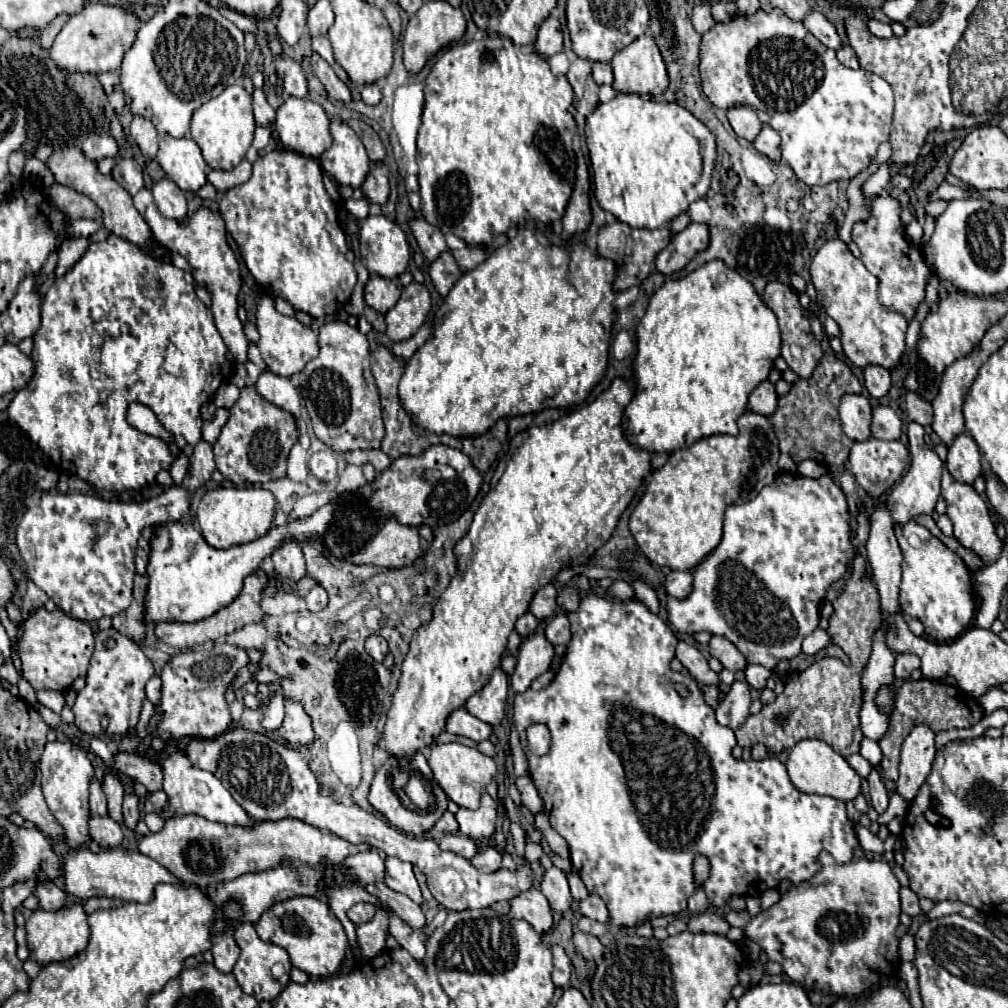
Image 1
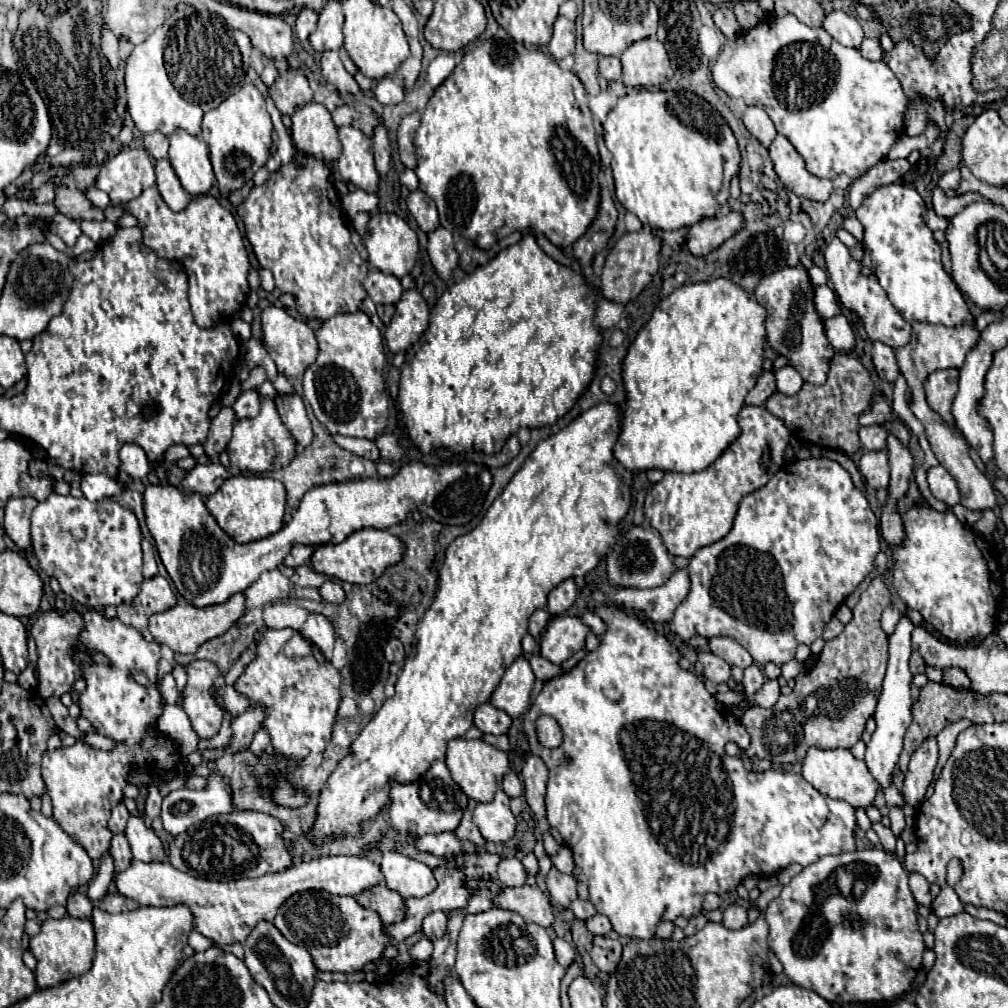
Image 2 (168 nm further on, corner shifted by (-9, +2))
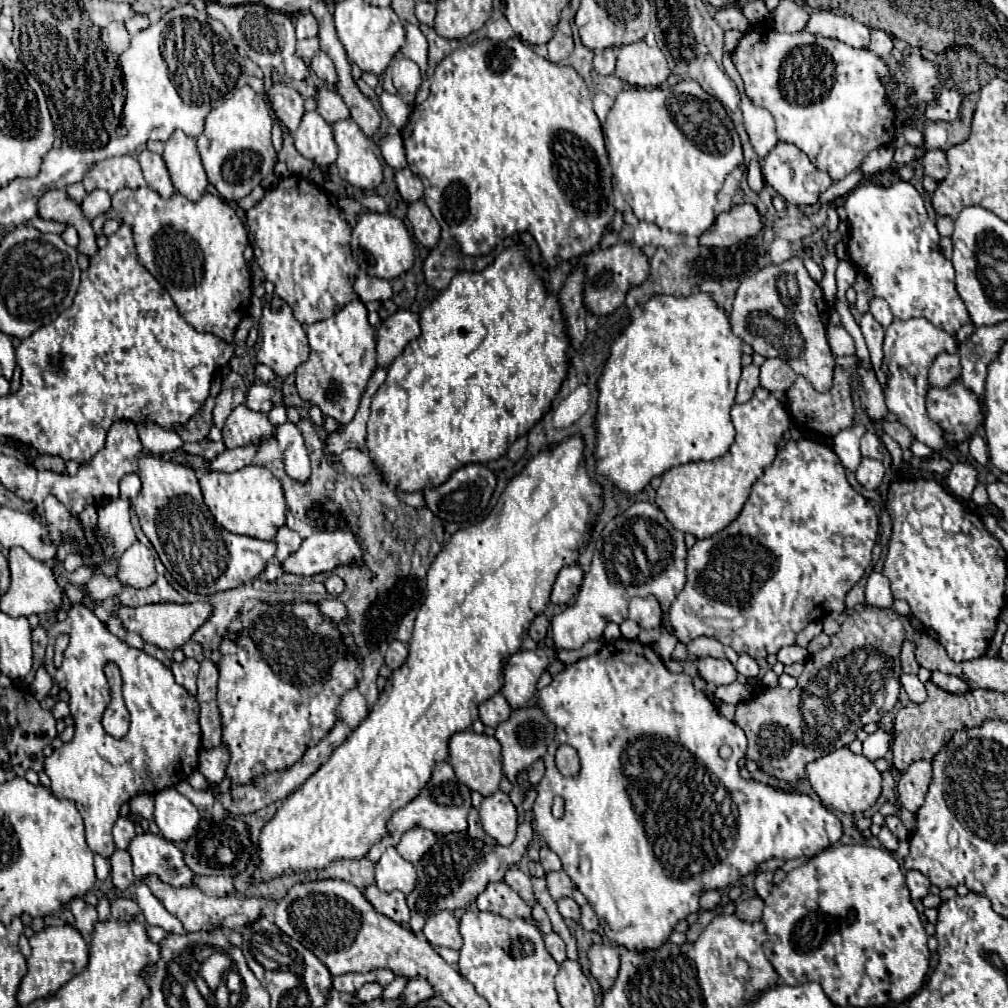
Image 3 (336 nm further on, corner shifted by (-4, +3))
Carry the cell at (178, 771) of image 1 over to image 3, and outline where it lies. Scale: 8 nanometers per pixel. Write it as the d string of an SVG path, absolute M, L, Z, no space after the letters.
M165 788L155 794L155 822L161 836L171 842L185 842L199 826L197 808L175 788Z

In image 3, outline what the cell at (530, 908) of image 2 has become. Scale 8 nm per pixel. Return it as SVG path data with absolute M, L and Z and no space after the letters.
M491 882L483 894L477 898L479 910L489 910L507 920L511 918L529 918L531 908L511 890L505 882Z

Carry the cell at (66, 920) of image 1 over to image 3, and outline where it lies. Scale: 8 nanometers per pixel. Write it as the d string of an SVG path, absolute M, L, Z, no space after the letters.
M47 926L33 938L29 938L29 944L33 948L33 954L27 960L27 974L21 980L17 992L17 1006L27 1006L35 998L45 998L47 994L55 994L59 986L67 984L75 974L79 974L87 966L89 948L83 936L71 926Z

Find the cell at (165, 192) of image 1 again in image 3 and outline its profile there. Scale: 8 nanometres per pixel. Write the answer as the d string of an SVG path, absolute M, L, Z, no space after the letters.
M143 150L139 154L139 164L141 164L143 176L145 176L149 188L153 188L155 192L159 192L163 198L173 196L175 188L171 184L167 166L165 166L165 162L163 162L163 158L159 154L149 152L149 150Z

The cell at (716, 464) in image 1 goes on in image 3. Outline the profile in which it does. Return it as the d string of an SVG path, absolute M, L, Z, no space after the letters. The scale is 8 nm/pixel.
M757 388L751 400L731 408L731 422L737 430L735 442L725 456L703 462L687 462L669 468L657 490L657 506L665 512L667 520L685 534L709 538L731 524L751 494L751 486L763 476L765 468L775 460L777 442L789 430L789 414L777 396L765 388Z

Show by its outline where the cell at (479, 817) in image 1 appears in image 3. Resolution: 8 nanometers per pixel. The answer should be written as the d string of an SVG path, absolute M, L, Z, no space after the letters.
M497 790L495 794L483 798L479 806L479 816L485 832L493 836L499 844L509 846L517 834L517 810L511 798Z

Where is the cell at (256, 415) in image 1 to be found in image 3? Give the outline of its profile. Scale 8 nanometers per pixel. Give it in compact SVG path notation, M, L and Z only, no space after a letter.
M245 404L237 406L225 426L223 426L223 442L227 448L245 446L251 442L265 442L273 438L273 424L267 414L253 412Z

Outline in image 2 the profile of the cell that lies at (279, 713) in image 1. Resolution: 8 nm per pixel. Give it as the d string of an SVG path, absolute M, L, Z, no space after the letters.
M261 728L254 736L254 739L252 740L252 743L250 744L250 750L258 755L262 751L265 750L265 748L268 746L270 742L270 736L266 729Z

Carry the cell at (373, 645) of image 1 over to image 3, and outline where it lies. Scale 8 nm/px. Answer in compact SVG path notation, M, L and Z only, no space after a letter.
M393 640L387 654L385 654L385 664L391 668L391 670L397 670L399 666L403 666L403 662L407 660L407 644L403 642L397 642Z

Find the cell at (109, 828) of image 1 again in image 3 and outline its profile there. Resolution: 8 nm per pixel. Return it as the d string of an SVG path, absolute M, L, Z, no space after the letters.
M115 850L111 860L111 880L117 890L127 890L133 884L133 868L131 856L125 850Z

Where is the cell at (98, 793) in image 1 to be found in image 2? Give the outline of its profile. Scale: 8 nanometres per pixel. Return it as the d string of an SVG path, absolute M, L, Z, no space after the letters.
M118 803L116 807L112 807L110 819L108 819L108 827L110 827L110 831L112 831L112 833L116 833L116 831L124 831L128 817L130 817L130 813L128 813L128 809L126 809L122 803Z

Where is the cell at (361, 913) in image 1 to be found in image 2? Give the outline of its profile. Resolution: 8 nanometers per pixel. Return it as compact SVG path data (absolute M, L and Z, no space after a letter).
M376 885L376 887L370 887L368 891L362 891L356 897L356 901L364 909L376 911L380 915L380 919L384 921L384 925L404 919L402 897L396 895L396 891L388 891L388 887L384 887L384 885Z

